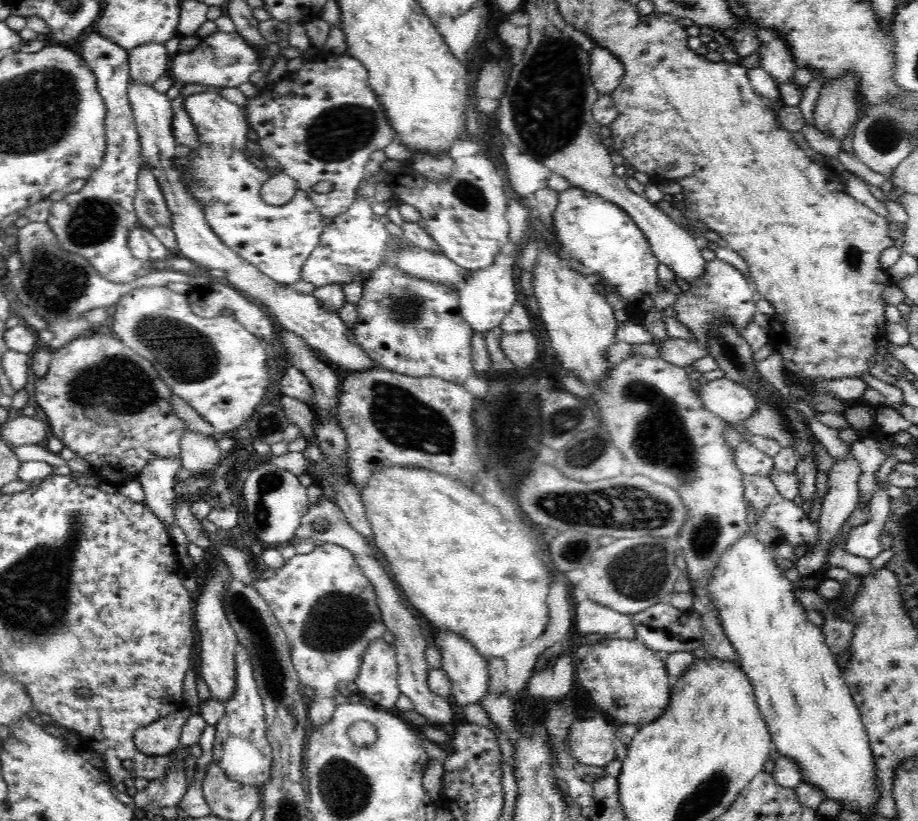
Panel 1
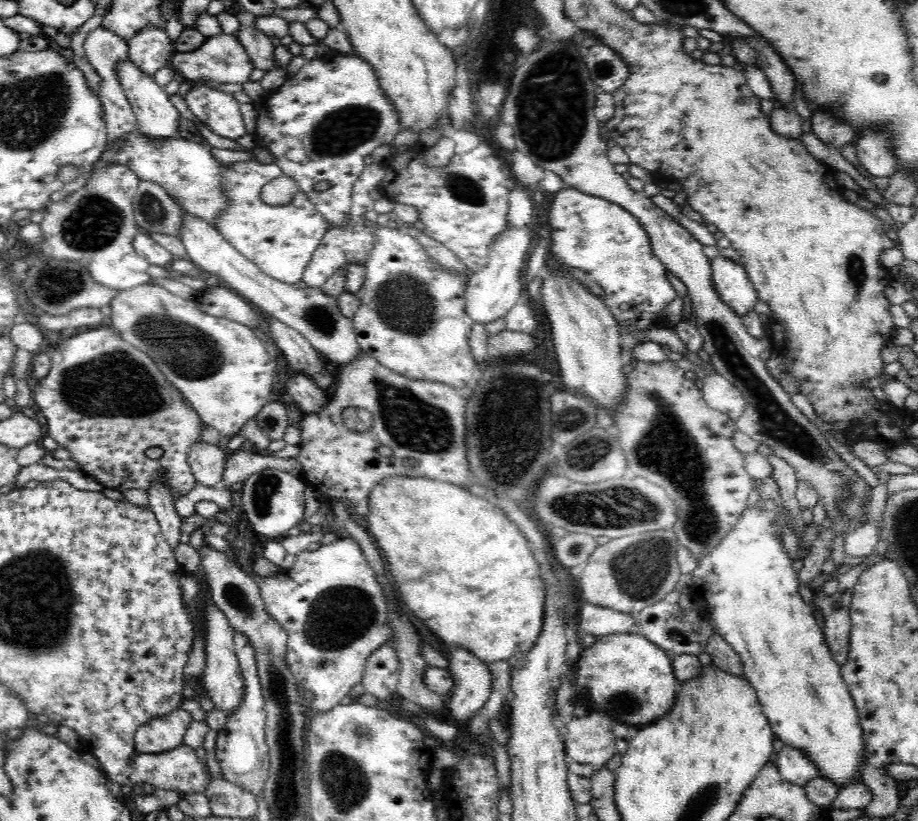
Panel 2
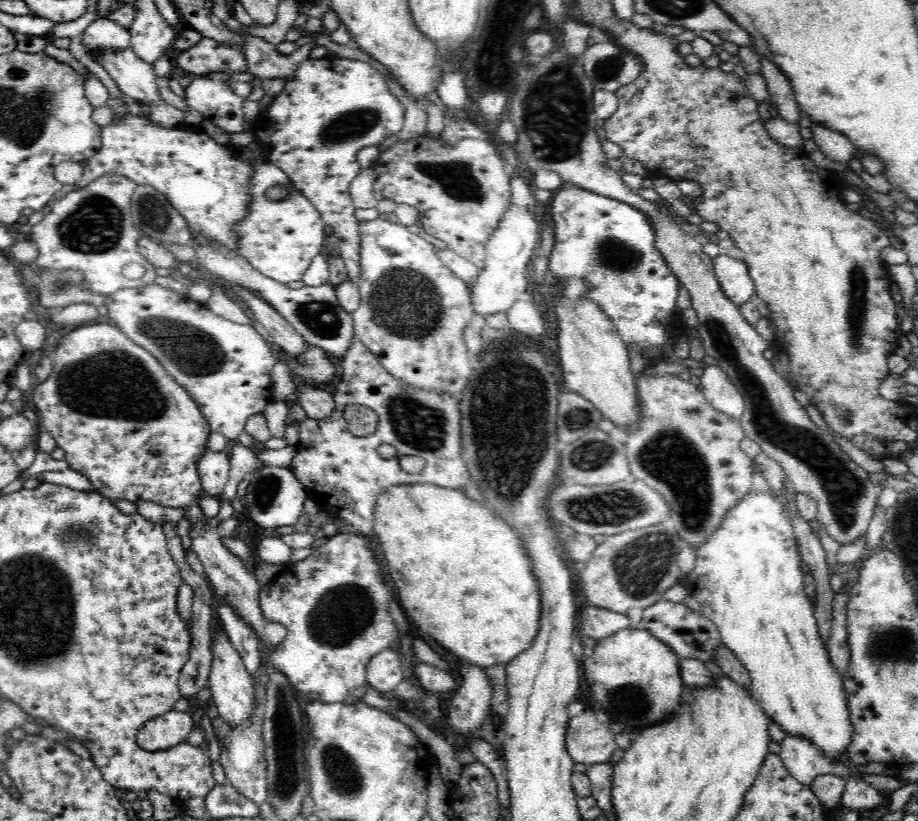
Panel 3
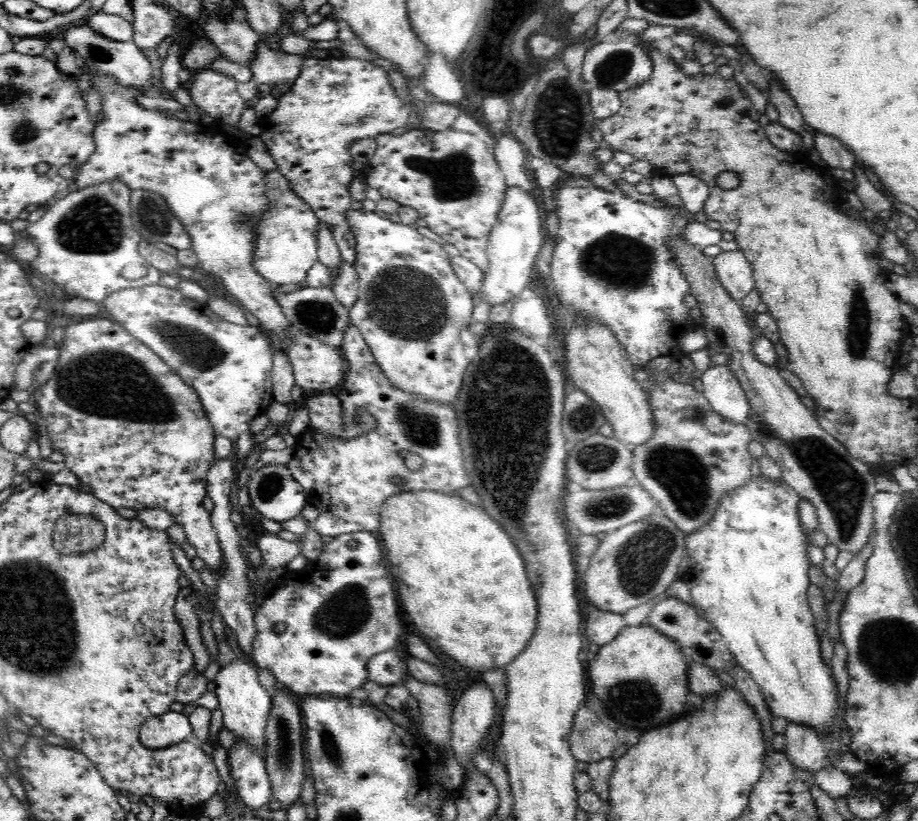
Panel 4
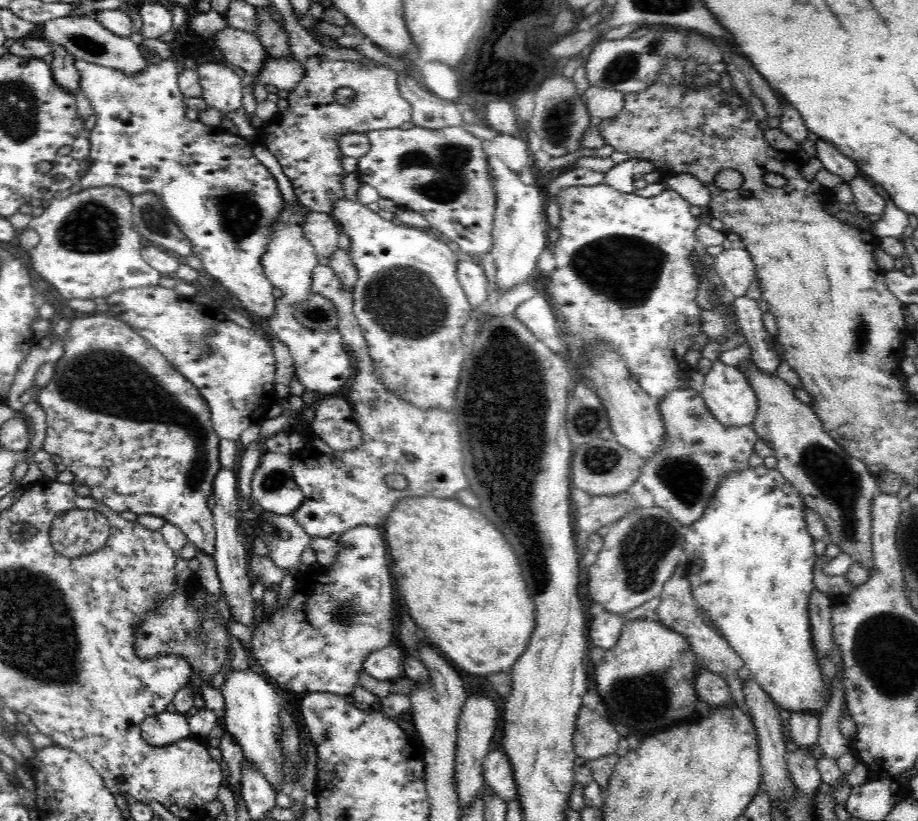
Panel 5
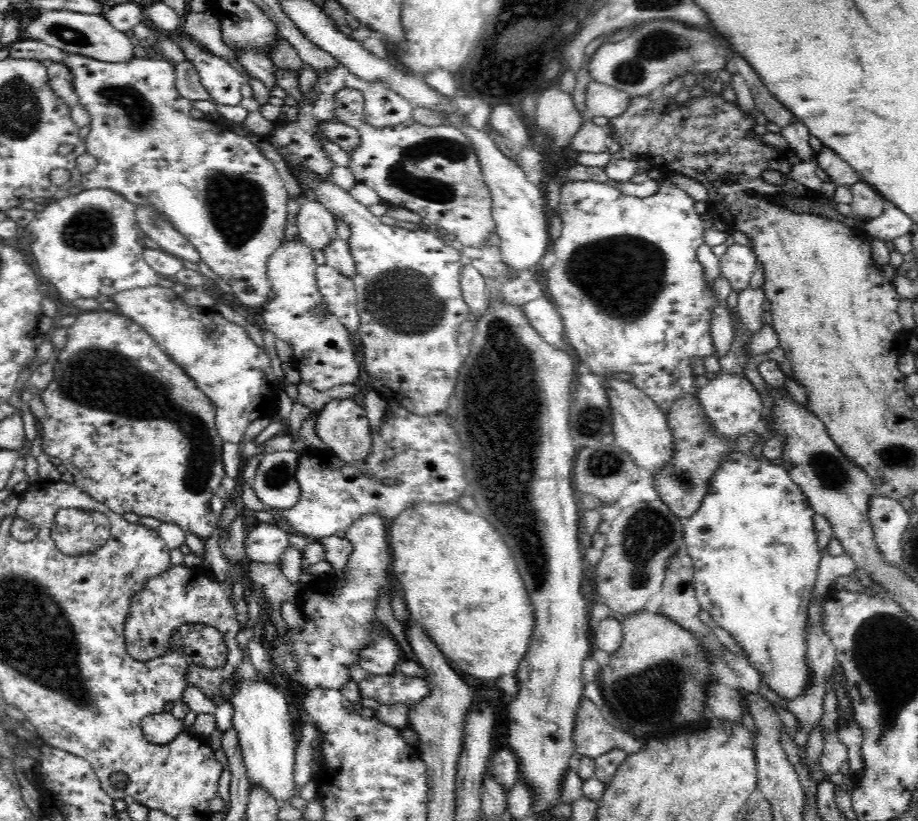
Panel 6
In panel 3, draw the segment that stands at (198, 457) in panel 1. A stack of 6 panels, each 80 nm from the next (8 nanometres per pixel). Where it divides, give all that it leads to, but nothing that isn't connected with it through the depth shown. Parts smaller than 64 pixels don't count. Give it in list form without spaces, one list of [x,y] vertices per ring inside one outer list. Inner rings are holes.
[[[206,448],[198,458],[198,475],[202,479],[202,488],[210,497],[218,500],[228,482],[230,457],[224,452],[212,452]]]

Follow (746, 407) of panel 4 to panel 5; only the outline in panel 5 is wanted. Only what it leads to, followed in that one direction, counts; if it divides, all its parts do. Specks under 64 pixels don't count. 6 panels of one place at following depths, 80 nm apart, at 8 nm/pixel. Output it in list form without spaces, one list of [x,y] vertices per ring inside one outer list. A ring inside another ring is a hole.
[[[720,359],[713,362],[712,368],[705,375],[705,383],[701,392],[706,406],[714,418],[724,426],[750,426],[758,414],[758,397],[748,383],[746,375],[737,366],[726,365]]]

